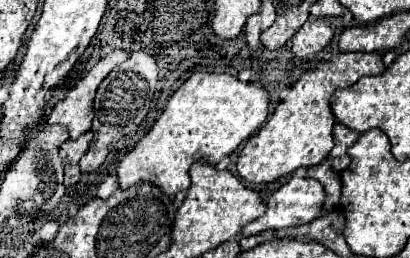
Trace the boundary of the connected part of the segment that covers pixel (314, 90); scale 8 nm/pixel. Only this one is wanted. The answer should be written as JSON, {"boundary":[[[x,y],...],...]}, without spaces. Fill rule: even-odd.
{"boundary":[[[338,51],[330,61],[320,61],[316,69],[304,73],[288,93],[284,101],[276,107],[274,115],[252,135],[240,157],[238,157],[238,173],[250,183],[270,183],[282,175],[294,173],[298,167],[310,167],[322,163],[332,151],[332,127],[336,125],[336,117],[330,107],[330,99],[334,89],[350,87],[364,75],[378,75],[386,67],[382,63],[380,53],[366,51]]]}

